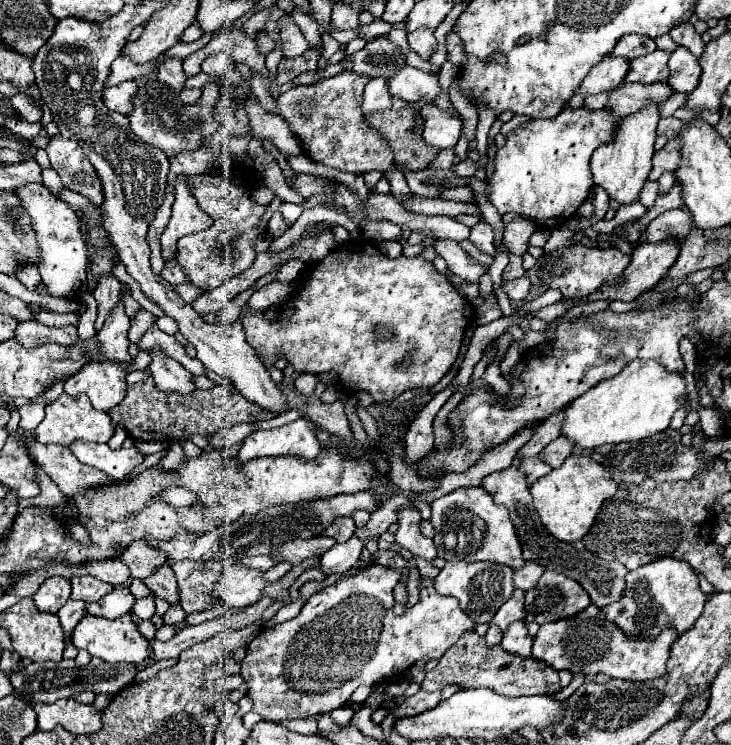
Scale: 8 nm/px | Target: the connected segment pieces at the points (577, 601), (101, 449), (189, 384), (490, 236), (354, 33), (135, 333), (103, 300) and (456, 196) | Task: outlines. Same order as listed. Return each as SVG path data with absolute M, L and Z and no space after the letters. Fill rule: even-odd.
M544 571L538 585L526 591L524 623L550 623L572 617L590 605L588 593L574 581L556 571Z
M74 441L72 445L68 445L68 449L72 451L72 455L76 455L76 459L80 463L92 465L92 467L112 475L114 479L126 477L128 471L132 471L144 459L144 455L140 455L136 447L130 447L130 449L122 447L122 449L112 451L108 445Z
M152 349L152 363L150 371L154 377L154 383L164 393L180 393L180 395L192 395L196 391L194 375L186 371L178 361L170 359L162 349Z
M480 223L480 225L474 225L470 229L470 241L482 251L482 253L488 253L488 255L494 255L494 231L490 225L486 223Z
M328 27L328 35L338 41L341 45L349 43L359 37L359 27L358 29L349 29L342 31L332 31L332 27Z
M140 307L136 311L136 315L132 317L132 327L130 327L130 341L138 343L142 339L142 335L150 329L150 323L154 323L154 315L150 311L146 311L144 307Z
M112 273L100 275L100 283L94 291L94 299L98 301L98 319L96 319L98 329L100 329L100 325L104 325L106 317L120 301L120 287L116 283L120 283L120 281Z
M466 185L466 187L456 187L456 189L448 189L448 191L442 191L444 199L454 199L454 201L472 201L474 195L472 195L472 189Z

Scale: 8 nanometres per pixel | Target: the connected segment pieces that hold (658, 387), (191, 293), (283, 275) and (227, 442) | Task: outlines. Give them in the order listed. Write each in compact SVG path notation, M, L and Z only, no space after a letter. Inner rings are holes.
M632 361L616 377L600 381L566 409L562 435L576 445L592 451L598 445L618 445L622 441L640 441L668 429L672 415L688 401L686 379L682 371L670 373L660 363Z
M192 284L177 285L174 287L174 290L188 304L194 302L203 294L203 291L200 288L197 288Z
M300 259L286 261L278 273L278 281L294 281L302 273L304 267L306 267L306 263L300 263Z
M240 423L240 425L234 425L234 427L222 429L222 431L218 431L218 435L214 435L210 439L210 445L216 447L216 449L228 449L230 445L242 443L246 439L246 435L254 433L256 429L258 429L256 423Z

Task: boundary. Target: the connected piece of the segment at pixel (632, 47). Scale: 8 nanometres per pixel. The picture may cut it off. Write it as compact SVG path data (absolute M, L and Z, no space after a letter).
M624 35L620 43L616 43L616 49L612 51L614 57L626 57L626 59L636 59L642 55L648 55L650 51L656 49L656 43L644 35Z

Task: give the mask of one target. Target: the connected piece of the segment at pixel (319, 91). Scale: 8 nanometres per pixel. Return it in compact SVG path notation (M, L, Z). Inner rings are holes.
M344 71L336 77L322 79L306 87L294 87L280 95L278 111L288 121L292 133L300 139L312 161L356 175L372 169L386 171L394 165L392 151L384 147L384 139L380 139L380 135L376 135L362 117L360 103L368 81L368 75Z

